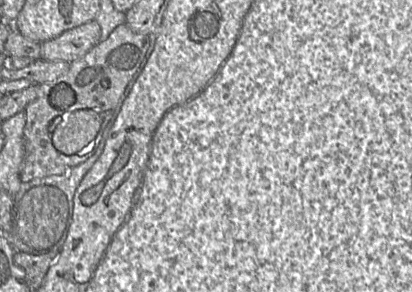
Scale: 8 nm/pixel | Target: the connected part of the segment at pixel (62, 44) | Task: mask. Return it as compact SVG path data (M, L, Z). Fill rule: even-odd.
M92 20L42 43L41 59L72 63L99 44L100 36L101 28L96 20Z

